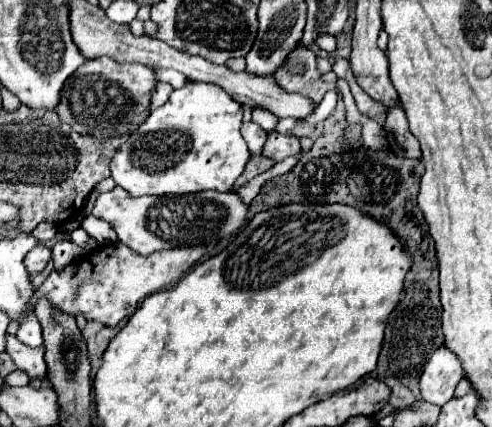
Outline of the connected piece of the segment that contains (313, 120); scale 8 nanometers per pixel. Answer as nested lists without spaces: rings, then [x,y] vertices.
[[[334,89],[334,91],[328,91],[326,95],[324,95],[324,99],[322,99],[322,103],[316,107],[316,111],[310,115],[310,117],[306,117],[304,121],[308,121],[310,125],[316,125],[316,123],[320,123],[322,119],[326,119],[332,111],[334,111],[334,107],[336,107],[336,101],[338,101],[338,91]]]

